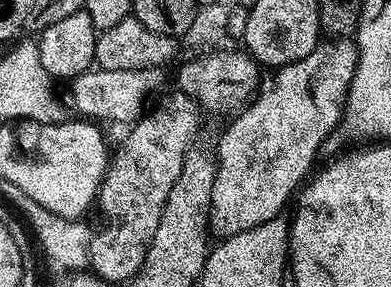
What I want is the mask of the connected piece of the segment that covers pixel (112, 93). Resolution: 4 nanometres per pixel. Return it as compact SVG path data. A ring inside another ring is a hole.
M154 67L153 69L109 69L108 71L100 71L98 69L92 69L81 73L76 79L70 80L69 87L71 87L71 92L68 93L66 102L69 104L71 102L71 107L76 116L82 117L88 121L104 121L103 119L112 119L115 123L124 123L124 125L130 125L135 122L136 119L140 118L144 114L145 108L148 106L147 98L158 89L159 86L163 83L163 74L164 72L160 68Z

